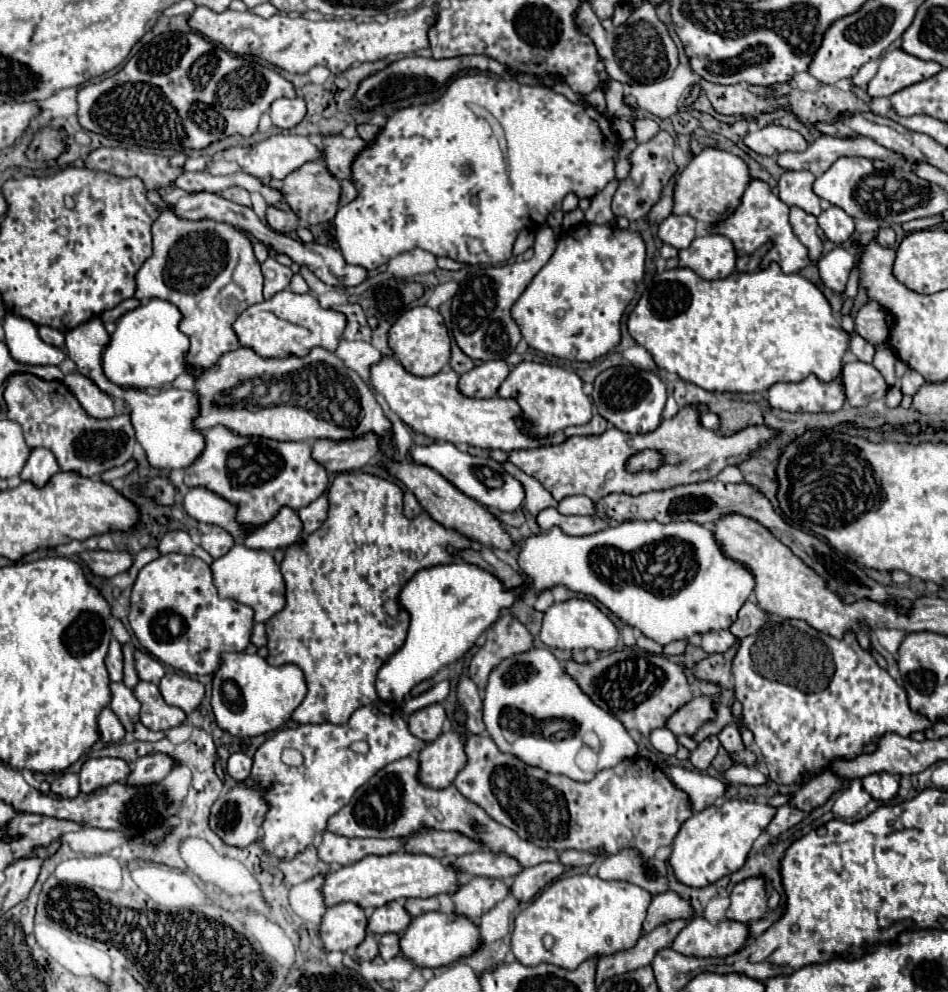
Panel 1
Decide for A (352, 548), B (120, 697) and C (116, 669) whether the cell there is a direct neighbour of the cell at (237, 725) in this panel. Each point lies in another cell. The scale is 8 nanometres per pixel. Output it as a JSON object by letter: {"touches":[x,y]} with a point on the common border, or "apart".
{"A":{"touches":[301,674]},"B":"apart","C":"apart"}

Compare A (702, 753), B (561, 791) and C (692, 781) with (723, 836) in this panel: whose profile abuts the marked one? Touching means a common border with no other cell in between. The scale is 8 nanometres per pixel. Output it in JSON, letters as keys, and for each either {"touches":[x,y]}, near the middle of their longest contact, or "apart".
{"A":"apart","B":{"touches":[679,827]},"C":{"touches":[706,807]}}

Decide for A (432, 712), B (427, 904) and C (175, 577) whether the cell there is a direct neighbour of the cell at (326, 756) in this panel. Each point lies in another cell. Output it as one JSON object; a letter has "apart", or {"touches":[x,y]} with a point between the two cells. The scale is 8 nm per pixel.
{"A":{"touches":[413,733]},"B":"apart","C":"apart"}

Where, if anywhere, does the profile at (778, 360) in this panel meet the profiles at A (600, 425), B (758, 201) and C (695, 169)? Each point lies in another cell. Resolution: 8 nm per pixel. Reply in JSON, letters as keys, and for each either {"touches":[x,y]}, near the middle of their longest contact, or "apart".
{"A":"apart","B":{"touches":[780,267]},"C":"apart"}

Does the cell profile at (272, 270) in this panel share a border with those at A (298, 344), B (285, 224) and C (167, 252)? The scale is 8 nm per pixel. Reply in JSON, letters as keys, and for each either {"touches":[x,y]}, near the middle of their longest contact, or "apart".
{"A":{"touches":[276,293]},"B":"apart","C":{"touches":[263,280]}}

